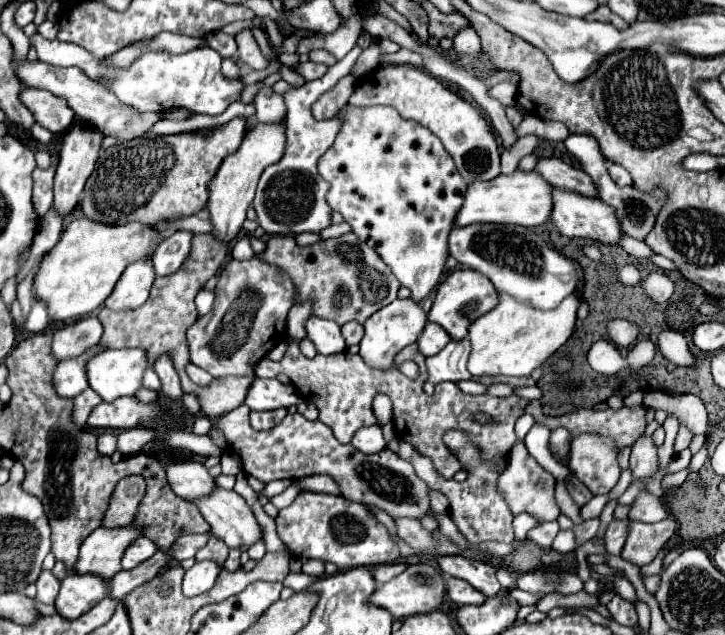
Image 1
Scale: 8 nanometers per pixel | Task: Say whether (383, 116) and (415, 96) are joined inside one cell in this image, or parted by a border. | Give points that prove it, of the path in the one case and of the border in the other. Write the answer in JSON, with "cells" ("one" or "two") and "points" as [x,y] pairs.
{"cells":"two","points":[[348,104],[351,104],[353,107],[362,108],[372,106],[392,107],[405,119],[415,120],[417,123],[431,129],[443,144]]}

